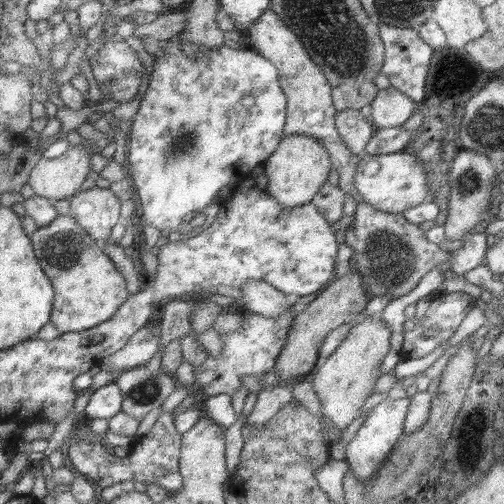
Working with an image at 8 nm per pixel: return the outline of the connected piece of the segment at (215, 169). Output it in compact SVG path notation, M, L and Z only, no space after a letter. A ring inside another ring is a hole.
M170 38L164 40L164 46L154 57L153 71L147 76L149 78L147 90L144 98L140 102L140 107L133 117L132 126L128 134L126 153L128 153L127 164L130 167L130 176L134 179L134 185L140 202L142 203L142 219L140 224L154 227L158 230L171 230L176 232L190 232L198 229L205 221L206 216L203 210L209 207L214 198L219 194L222 187L230 185L235 187L240 182L251 177L254 169L263 165L279 146L284 138L285 122L287 118L287 96L281 89L279 83L279 72L275 64L272 64L264 56L250 49L234 49L226 45L216 48L198 48L198 44L190 44L188 40L178 40ZM198 213L190 222L184 222L187 214Z

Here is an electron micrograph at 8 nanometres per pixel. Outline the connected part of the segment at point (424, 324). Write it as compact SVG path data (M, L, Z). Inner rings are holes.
M452 293L434 298L424 319L405 333L402 348L404 355L417 359L430 354L458 330L466 314L475 306L476 297L468 293Z

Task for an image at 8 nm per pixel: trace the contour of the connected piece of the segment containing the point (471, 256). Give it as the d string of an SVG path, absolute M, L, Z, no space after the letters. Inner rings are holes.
M470 230L462 239L464 245L456 251L452 251L450 260L447 260L450 262L450 270L461 276L486 264L486 251L488 251L485 232Z

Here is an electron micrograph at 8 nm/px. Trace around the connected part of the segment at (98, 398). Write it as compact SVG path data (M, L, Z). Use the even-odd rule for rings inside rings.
M111 382L96 389L89 398L83 417L89 421L96 418L112 419L122 410L121 388L116 382Z

